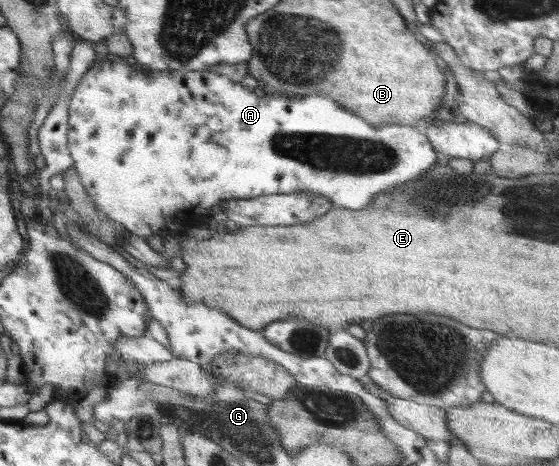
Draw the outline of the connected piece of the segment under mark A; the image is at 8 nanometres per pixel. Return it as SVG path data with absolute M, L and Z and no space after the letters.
M100 58L83 75L75 87L68 105L67 135L69 151L73 158L73 167L77 170L83 188L95 202L95 207L103 212L111 221L121 223L132 234L147 239L149 236L159 235L167 238L178 237L188 233L191 227L199 221L199 217L207 212L219 209L226 200L233 198L251 199L263 195L299 193L307 191L309 201L313 195L323 195L333 202L334 206L347 209L363 209L371 205L377 195L387 195L401 185L413 183L421 179L431 167L437 163L437 152L429 143L425 134L421 134L415 126L405 124L389 124L374 126L361 117L353 115L347 109L341 109L333 99L325 95L307 95L307 97L291 97L287 103L285 95L261 95L257 91L249 91L239 82L234 82L223 74L203 71L155 71L141 70L123 61L110 61Z

